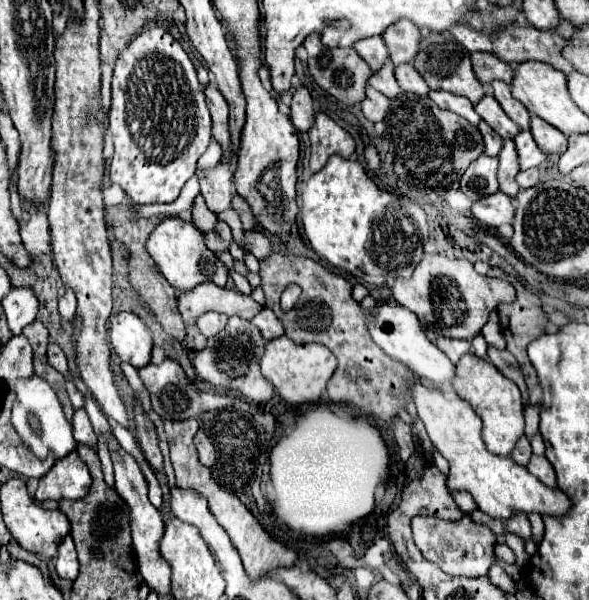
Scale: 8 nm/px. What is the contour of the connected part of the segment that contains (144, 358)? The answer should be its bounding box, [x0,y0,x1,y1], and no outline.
[109,313,153,369]

